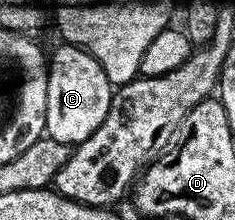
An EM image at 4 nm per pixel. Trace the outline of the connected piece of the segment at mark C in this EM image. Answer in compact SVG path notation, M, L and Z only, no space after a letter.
M61 46L48 59L44 131L51 139L77 145L92 137L92 133L100 129L104 117L108 117L112 85L97 59L93 59L81 47Z

